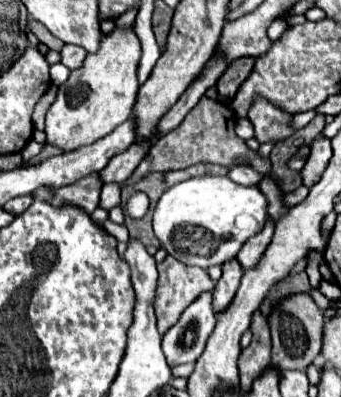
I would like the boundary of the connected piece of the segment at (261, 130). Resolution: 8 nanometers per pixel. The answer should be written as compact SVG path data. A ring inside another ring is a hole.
M255 95L247 117L255 127L255 139L259 143L279 143L295 133L291 127L293 115L273 105L263 95Z

